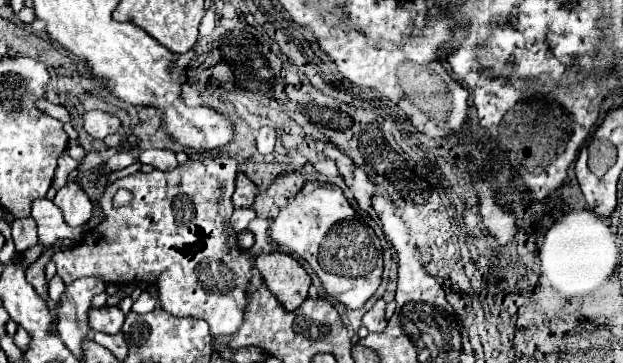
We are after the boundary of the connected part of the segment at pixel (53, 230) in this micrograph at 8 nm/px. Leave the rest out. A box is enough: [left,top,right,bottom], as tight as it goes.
[32,198,84,246]

